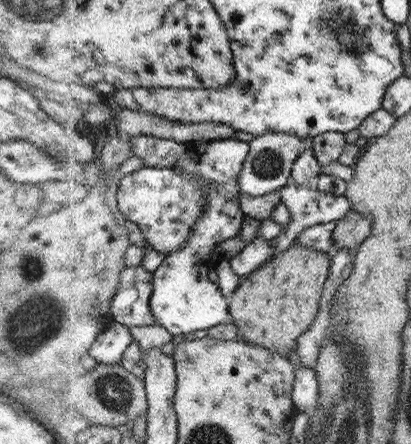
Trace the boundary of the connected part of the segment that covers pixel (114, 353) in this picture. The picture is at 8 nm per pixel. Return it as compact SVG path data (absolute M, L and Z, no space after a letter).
M114 321L96 339L91 355L100 364L120 365L132 340L128 326Z

